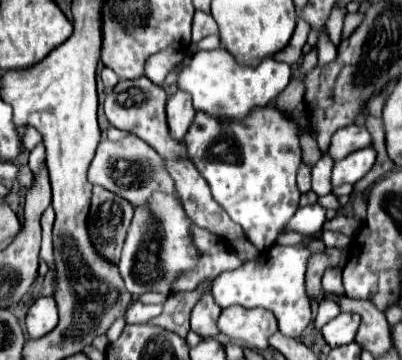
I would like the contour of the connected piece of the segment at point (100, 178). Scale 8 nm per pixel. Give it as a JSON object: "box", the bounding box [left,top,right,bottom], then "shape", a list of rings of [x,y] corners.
{"box":[88,134,174,206],"shape":[[[134,134],[122,138],[120,142],[102,140],[98,144],[96,156],[90,164],[88,180],[90,180],[90,184],[104,186],[106,190],[126,198],[128,202],[132,202],[132,206],[144,204],[154,190],[174,194],[174,184],[172,184],[172,178],[168,176],[168,172],[162,166],[162,158],[156,154],[156,150],[152,150],[144,140],[140,140]]]}

